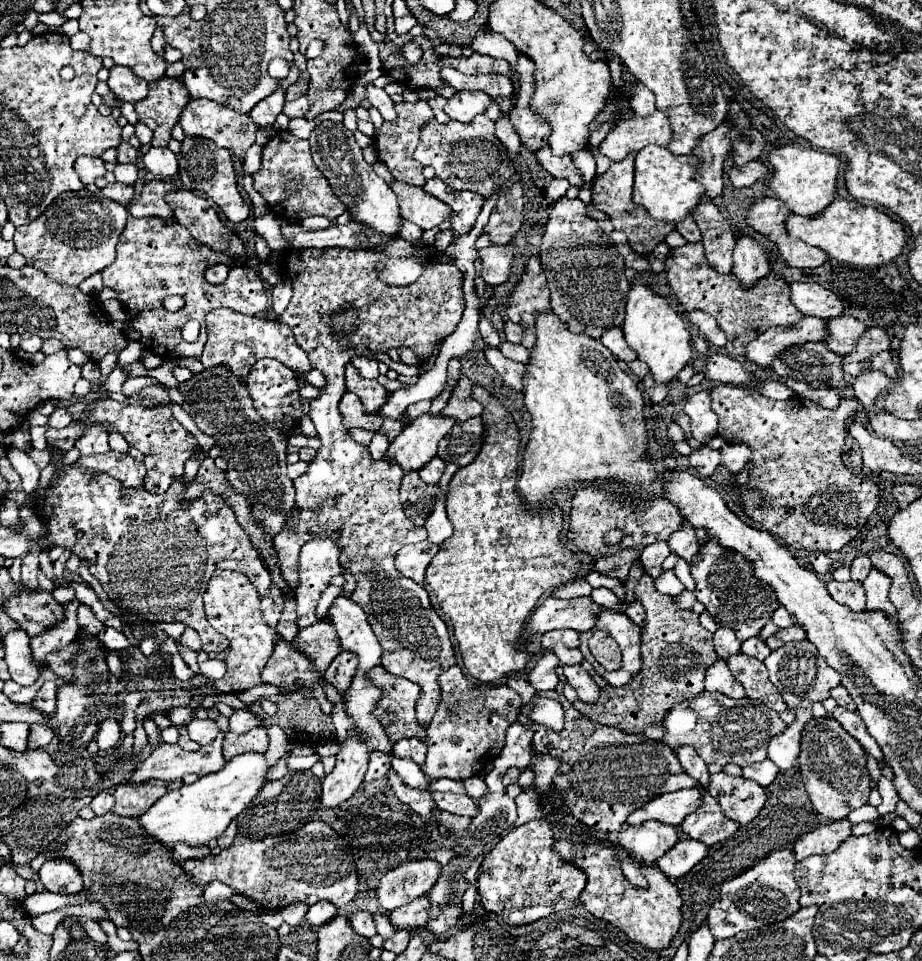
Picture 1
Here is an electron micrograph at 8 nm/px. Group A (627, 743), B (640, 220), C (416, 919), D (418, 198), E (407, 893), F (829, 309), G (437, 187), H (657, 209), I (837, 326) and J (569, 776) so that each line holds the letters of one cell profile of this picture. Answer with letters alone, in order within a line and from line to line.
A J
B
C
D
E
F
G
H
I

